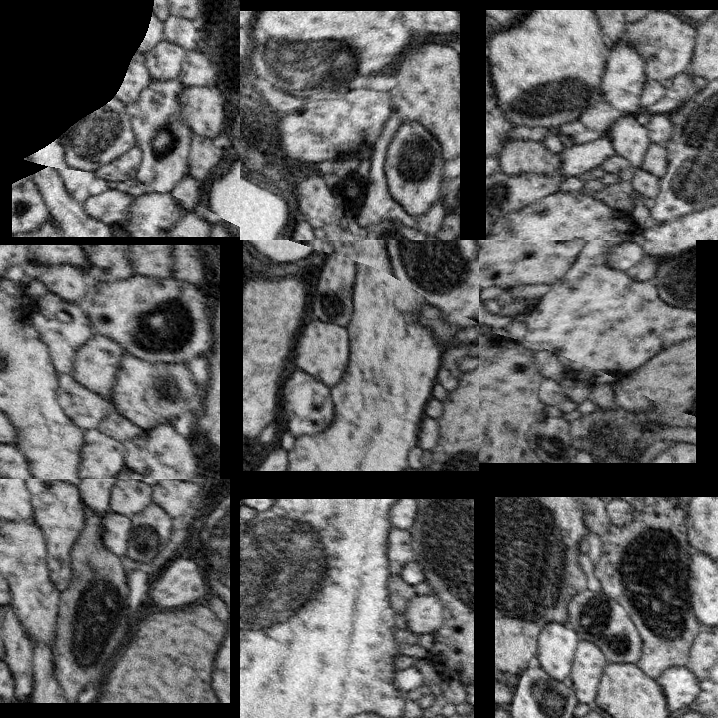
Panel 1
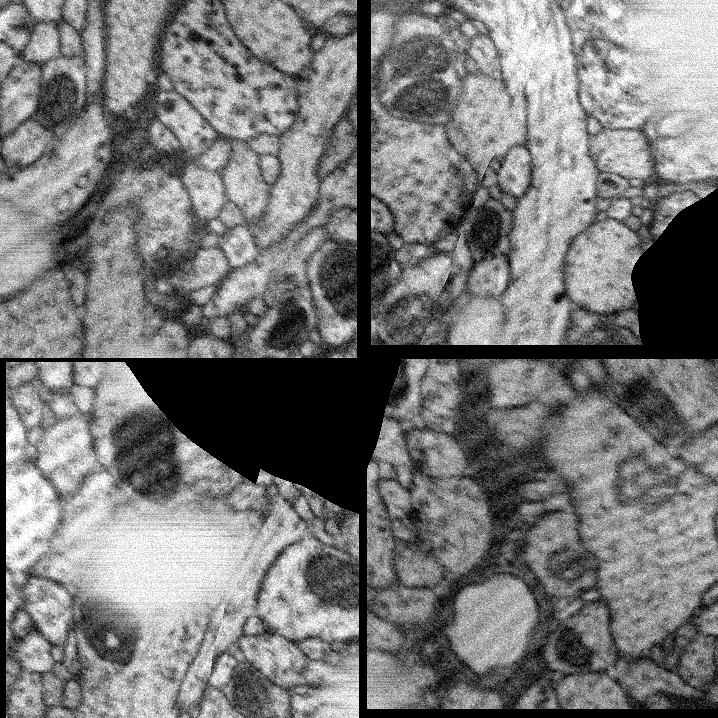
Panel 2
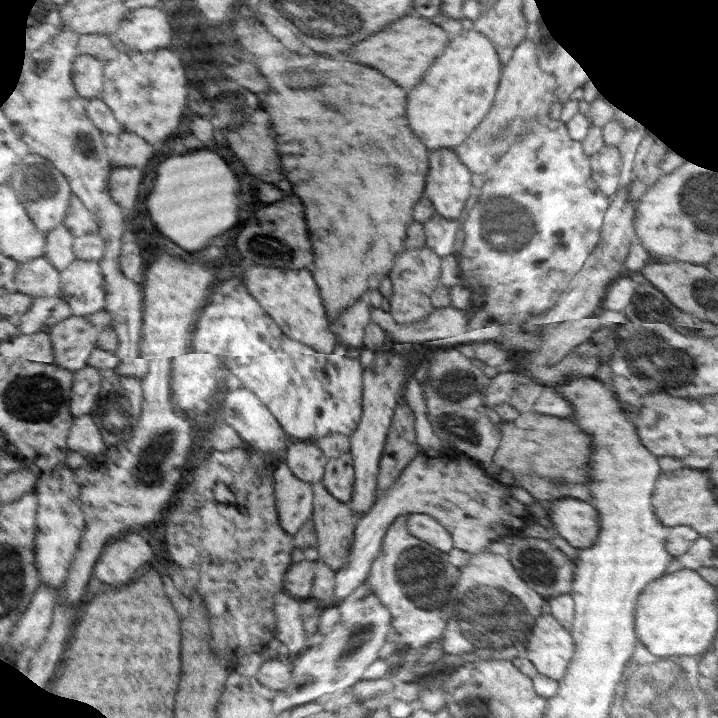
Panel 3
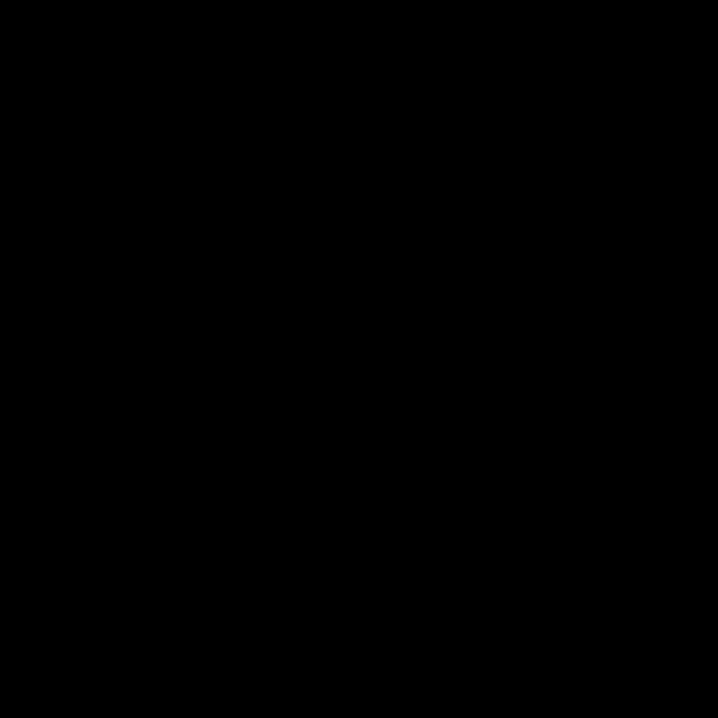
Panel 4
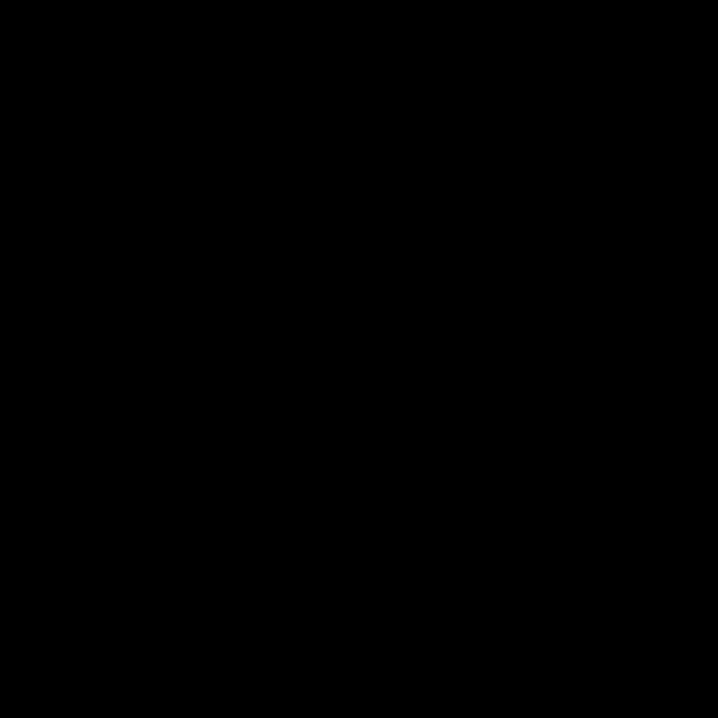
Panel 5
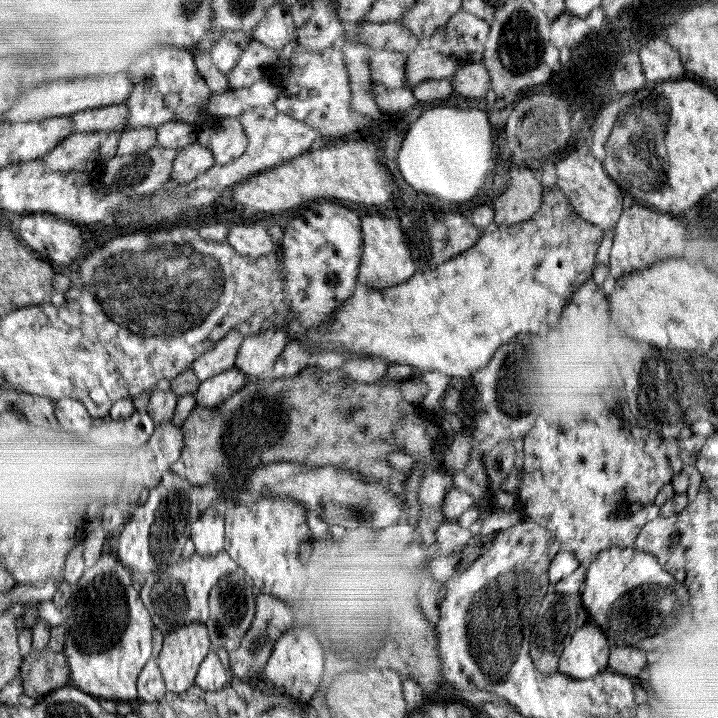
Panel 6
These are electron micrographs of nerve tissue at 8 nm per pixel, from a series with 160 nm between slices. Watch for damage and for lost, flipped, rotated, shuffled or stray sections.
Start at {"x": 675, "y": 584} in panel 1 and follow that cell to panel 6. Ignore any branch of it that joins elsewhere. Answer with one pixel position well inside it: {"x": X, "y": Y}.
{"x": 271, "y": 617}

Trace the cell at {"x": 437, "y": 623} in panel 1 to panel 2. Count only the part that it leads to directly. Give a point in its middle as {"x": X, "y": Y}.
{"x": 210, "y": 267}

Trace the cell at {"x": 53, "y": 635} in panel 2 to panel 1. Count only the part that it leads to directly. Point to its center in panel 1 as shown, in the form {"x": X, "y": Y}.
{"x": 413, "y": 170}

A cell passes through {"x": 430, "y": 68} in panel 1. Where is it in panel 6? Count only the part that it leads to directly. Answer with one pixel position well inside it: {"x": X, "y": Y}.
{"x": 641, "y": 236}

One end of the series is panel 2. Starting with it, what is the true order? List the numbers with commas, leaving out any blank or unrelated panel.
2, 3, 6, 1

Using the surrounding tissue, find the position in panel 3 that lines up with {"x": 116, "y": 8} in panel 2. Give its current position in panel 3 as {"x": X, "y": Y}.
{"x": 146, "y": 305}

